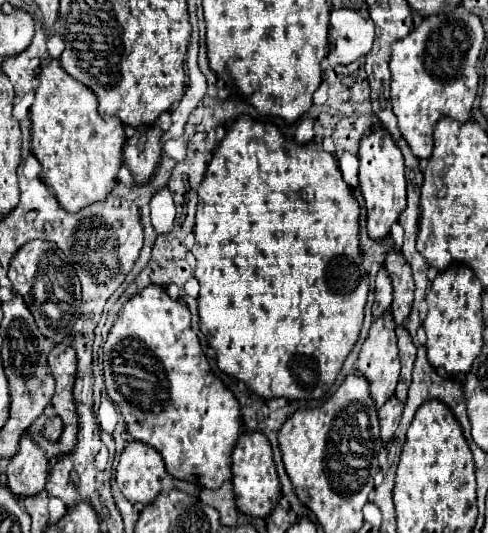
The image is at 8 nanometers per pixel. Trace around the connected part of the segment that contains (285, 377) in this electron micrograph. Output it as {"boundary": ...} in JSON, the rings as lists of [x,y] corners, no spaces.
{"boundary":[[[239,116],[229,128],[225,138],[213,152],[213,160],[207,166],[205,178],[199,186],[199,204],[197,204],[197,224],[195,224],[195,246],[191,254],[195,256],[195,278],[201,284],[199,292],[199,318],[201,332],[207,342],[217,352],[219,370],[243,380],[255,394],[261,398],[321,398],[329,386],[335,382],[345,358],[349,356],[353,344],[359,338],[363,324],[367,294],[369,294],[369,276],[361,268],[361,246],[359,246],[359,202],[355,200],[353,190],[345,184],[337,160],[333,154],[323,150],[323,144],[313,140],[307,144],[297,144],[293,138],[285,138],[273,124],[253,122],[249,116]]]}

